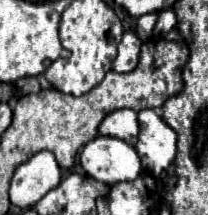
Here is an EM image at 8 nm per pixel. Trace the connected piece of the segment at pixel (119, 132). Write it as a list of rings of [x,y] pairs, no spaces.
[[[130,108],[110,112],[100,124],[100,134],[122,138],[134,146],[138,142],[138,114]]]

